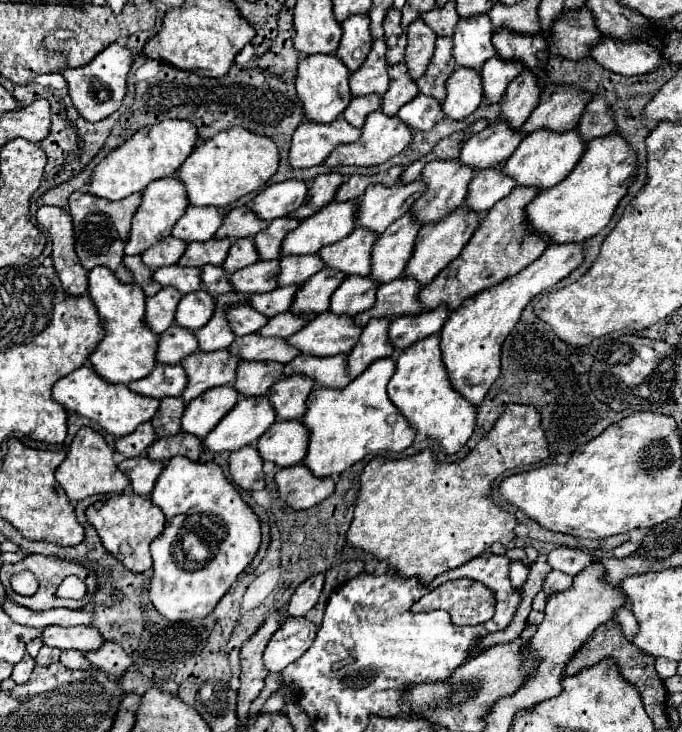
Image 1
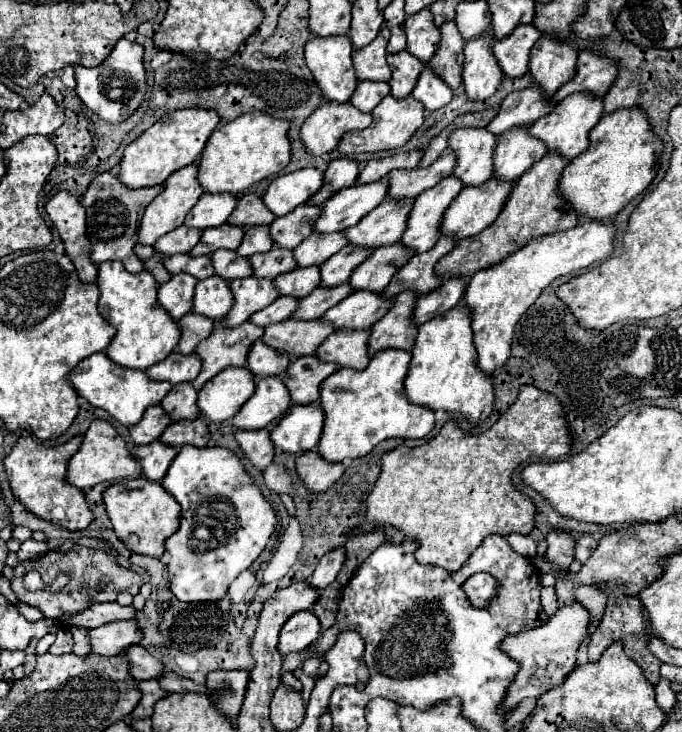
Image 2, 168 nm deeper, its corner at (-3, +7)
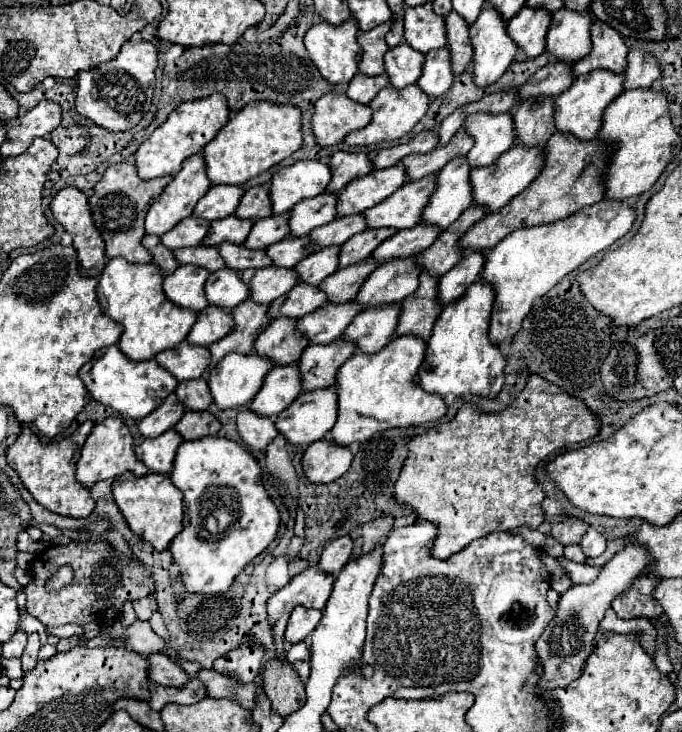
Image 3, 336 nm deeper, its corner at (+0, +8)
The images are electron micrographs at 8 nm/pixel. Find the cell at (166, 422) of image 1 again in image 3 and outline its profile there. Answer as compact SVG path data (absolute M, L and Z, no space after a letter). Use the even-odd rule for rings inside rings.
M206 379L182 381L182 383L178 383L174 393L190 411L202 411L212 405L212 397L210 397L210 389L208 389Z

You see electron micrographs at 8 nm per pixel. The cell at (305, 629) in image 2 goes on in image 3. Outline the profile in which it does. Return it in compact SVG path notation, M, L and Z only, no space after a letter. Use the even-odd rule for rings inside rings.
M294 607L292 615L288 619L288 625L286 625L286 641L290 641L290 643L304 641L316 629L320 617L322 617L322 611Z

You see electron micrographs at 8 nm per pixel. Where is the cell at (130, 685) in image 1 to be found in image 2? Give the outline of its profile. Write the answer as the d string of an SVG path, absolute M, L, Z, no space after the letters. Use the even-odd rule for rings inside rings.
M165 672L165 674L161 674L161 678L159 678L157 682L161 682L161 688L163 688L165 692L185 692L185 690L201 692L201 694L207 692L205 686L195 686L191 680L181 678L181 676L177 676L175 672Z

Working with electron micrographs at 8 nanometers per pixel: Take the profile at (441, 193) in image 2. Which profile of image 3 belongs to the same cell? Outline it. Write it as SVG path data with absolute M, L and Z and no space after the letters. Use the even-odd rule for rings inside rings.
M464 155L446 163L438 175L438 189L430 199L430 205L424 209L424 223L446 229L460 217L464 209L474 205L470 171L472 169L466 165Z

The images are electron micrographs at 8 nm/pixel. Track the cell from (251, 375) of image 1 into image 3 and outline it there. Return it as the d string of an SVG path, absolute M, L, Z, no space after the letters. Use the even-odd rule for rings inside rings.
M278 319L272 321L266 331L262 331L256 339L256 353L262 357L270 357L276 365L296 363L306 349L306 337L298 337L294 333L296 319Z

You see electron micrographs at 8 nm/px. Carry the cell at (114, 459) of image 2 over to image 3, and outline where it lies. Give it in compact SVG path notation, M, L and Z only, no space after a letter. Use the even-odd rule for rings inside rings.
M108 417L102 423L96 423L92 433L88 435L82 451L80 451L80 461L78 461L78 469L76 469L76 479L84 485L84 487L92 487L94 483L102 481L102 479L112 479L112 477L120 477L126 471L132 471L134 475L142 477L148 473L146 465L136 457L134 453L134 443L132 443L132 433L126 427L126 423L120 417Z

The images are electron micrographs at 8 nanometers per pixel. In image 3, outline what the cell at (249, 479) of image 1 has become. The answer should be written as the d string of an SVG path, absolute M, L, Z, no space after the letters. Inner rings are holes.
M244 407L238 413L238 433L242 437L242 441L250 447L250 449L266 449L266 445L278 435L278 429L274 425L274 421L262 415L256 415L254 411L250 411L248 407Z

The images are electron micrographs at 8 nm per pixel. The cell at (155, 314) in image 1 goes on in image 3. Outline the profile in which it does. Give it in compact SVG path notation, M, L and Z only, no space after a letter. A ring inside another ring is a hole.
M180 265L172 275L164 279L164 293L172 303L184 309L202 311L210 305L204 293L204 283L208 275L210 271L198 265Z

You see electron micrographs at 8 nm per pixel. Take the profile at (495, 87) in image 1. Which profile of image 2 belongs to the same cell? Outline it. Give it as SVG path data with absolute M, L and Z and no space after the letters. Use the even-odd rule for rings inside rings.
M517 26L513 34L493 44L493 56L507 78L521 78L529 70L529 50L541 38L535 26Z

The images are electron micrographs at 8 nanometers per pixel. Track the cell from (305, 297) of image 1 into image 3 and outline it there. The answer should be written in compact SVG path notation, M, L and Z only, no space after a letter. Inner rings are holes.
M366 229L366 231L358 233L356 237L350 237L350 241L346 241L342 245L340 269L364 261L382 241L386 241L394 233L396 233L396 229Z

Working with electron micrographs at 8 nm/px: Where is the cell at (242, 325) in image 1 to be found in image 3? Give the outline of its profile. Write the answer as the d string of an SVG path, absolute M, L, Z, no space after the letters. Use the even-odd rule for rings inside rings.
M298 283L298 285L294 285L294 289L290 289L288 295L282 295L276 301L272 301L268 315L270 315L270 319L276 319L276 317L300 319L300 317L308 315L310 311L322 307L326 301L328 301L328 297L320 287Z

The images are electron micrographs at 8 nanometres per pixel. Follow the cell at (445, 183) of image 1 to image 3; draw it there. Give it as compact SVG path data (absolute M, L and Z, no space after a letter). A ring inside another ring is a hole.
M478 111L466 117L464 129L474 137L474 147L470 149L468 163L472 167L484 167L494 163L500 153L514 145L514 121L512 113L486 113Z

